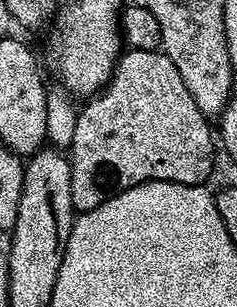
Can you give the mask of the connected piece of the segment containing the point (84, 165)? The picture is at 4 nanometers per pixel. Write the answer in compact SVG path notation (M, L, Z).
M126 49L114 67L110 83L78 109L76 135L68 150L72 203L75 210L85 211L100 207L109 197L145 181L171 181L185 185L206 185L214 169L216 137L211 122L196 107L176 63L161 51Z

